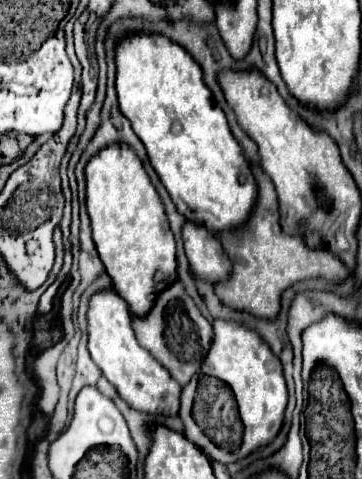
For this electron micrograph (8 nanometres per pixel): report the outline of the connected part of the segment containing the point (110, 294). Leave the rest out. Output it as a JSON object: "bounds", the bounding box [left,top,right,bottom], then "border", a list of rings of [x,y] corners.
{"bounds":[87,288,181,416],"border":[[[113,288],[99,290],[89,298],[87,336],[87,348],[91,352],[93,362],[101,368],[103,376],[117,388],[119,396],[127,400],[127,404],[131,404],[131,408],[163,416],[173,416],[179,412],[181,386],[145,348],[139,346],[135,332],[131,328],[129,306],[117,292],[113,292]]]}

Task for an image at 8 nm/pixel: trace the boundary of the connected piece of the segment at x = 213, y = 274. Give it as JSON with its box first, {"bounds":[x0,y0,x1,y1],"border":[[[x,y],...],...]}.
{"bounds":[181,220,231,284],"border":[[[187,220],[181,228],[181,234],[193,274],[207,278],[213,284],[231,274],[231,262],[225,256],[219,240],[211,232],[207,232],[203,224]]]}

